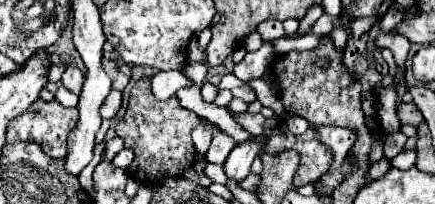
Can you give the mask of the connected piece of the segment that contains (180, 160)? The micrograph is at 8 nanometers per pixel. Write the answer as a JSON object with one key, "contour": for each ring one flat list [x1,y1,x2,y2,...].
{"contour":[[142,78,134,84,132,96,124,118,116,124,116,134,124,140,126,148,134,150,134,162,128,174,138,182,158,182,168,176,180,176,180,172,192,164,194,144,190,132,198,126,198,116,178,104,176,98,160,102,150,92,150,80]]}

